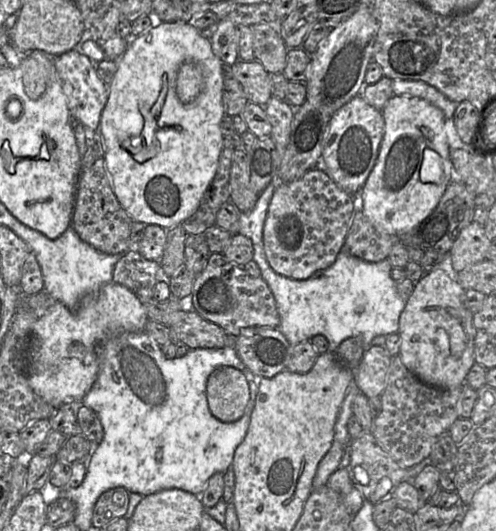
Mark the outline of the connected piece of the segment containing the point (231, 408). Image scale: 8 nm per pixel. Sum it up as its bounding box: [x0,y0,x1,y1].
[206,366,249,422]

